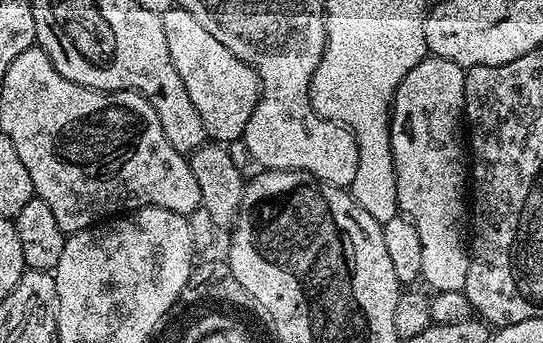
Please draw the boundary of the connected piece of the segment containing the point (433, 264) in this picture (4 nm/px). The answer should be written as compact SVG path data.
M428 55L396 87L390 106L390 146L394 156L396 171L396 199L398 208L414 222L420 231L420 247L424 247L422 264L423 282L431 285L431 290L465 290L468 275L467 234L462 234L458 221L468 217L468 149L464 144L464 79L466 69L443 57Z

